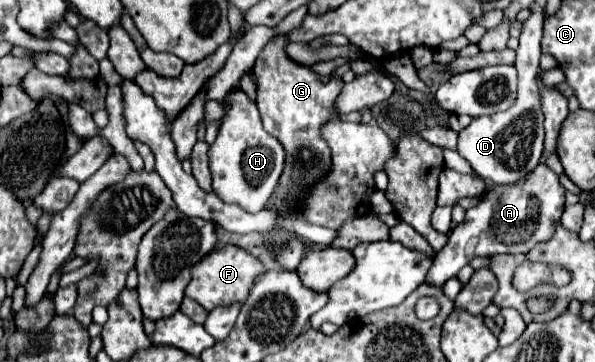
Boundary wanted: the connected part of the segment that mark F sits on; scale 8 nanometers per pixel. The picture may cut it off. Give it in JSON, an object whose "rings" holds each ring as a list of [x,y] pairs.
{"rings":[[[228,245],[224,249],[214,251],[212,255],[206,255],[192,269],[192,281],[186,287],[186,295],[190,299],[198,301],[206,311],[212,311],[216,307],[226,307],[226,305],[232,305],[232,303],[244,303],[248,299],[250,287],[264,273],[266,273],[266,269],[256,257],[252,257],[250,253],[246,253],[240,247]]]}

